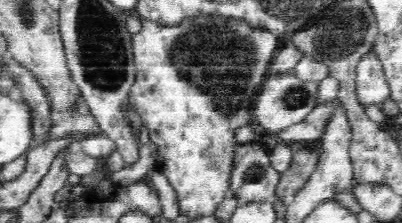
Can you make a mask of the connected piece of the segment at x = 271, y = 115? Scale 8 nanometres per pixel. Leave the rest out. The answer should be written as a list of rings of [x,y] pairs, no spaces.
[[[294,71],[282,74],[270,74],[264,83],[257,98],[254,115],[257,116],[256,124],[262,132],[278,134],[290,126],[304,122],[308,114],[318,106],[320,102],[320,80],[302,80]]]

